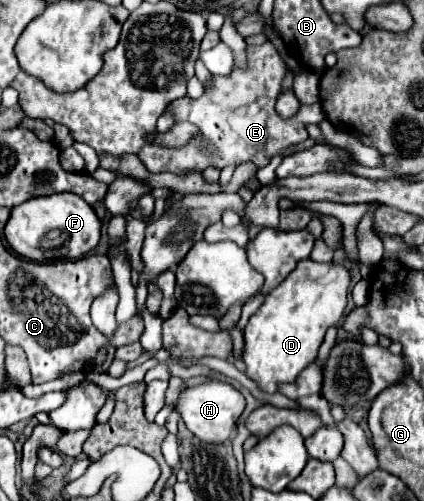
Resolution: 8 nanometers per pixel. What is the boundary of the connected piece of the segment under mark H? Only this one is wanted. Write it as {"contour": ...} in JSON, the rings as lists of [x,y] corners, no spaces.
{"contour":[[[206,379],[200,385],[188,387],[182,391],[176,403],[176,411],[180,413],[186,427],[200,439],[210,443],[224,443],[230,437],[232,427],[244,411],[244,397],[230,385],[218,379]]]}

